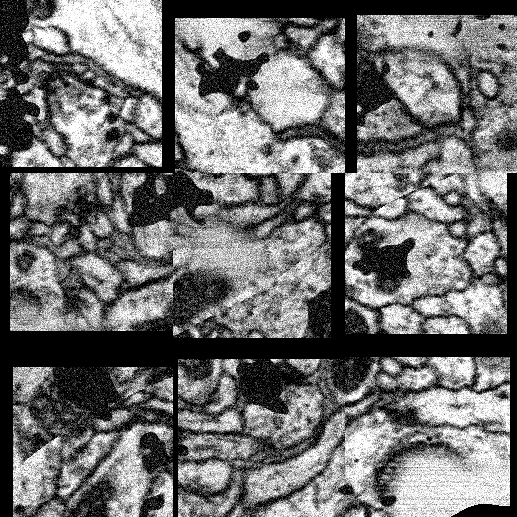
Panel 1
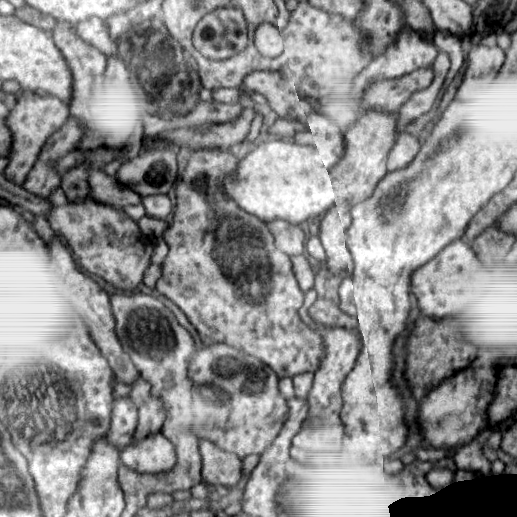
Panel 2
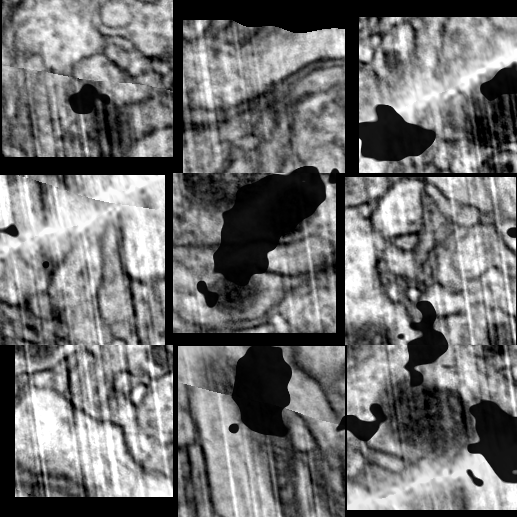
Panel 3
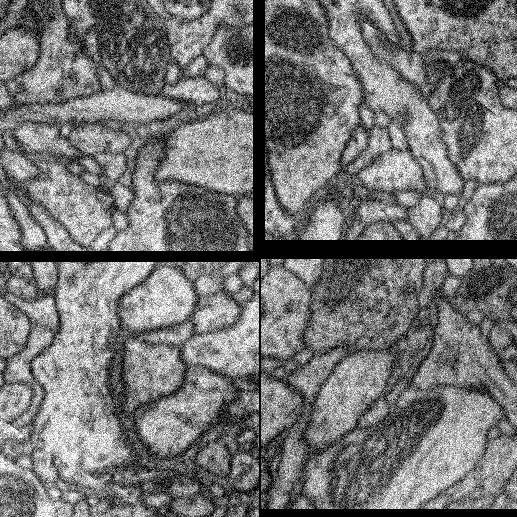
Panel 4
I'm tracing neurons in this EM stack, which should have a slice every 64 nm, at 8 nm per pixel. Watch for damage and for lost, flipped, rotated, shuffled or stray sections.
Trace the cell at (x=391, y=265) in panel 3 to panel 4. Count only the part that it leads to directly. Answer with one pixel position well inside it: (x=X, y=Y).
(x=425, y=217)

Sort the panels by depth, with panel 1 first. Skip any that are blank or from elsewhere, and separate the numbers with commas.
1, 2, 3, 4

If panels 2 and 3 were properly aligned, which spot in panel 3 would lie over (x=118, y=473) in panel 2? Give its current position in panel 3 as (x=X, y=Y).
(x=480, y=213)

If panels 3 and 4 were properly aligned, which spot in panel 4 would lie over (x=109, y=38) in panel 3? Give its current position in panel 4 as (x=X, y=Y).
(x=270, y=263)

